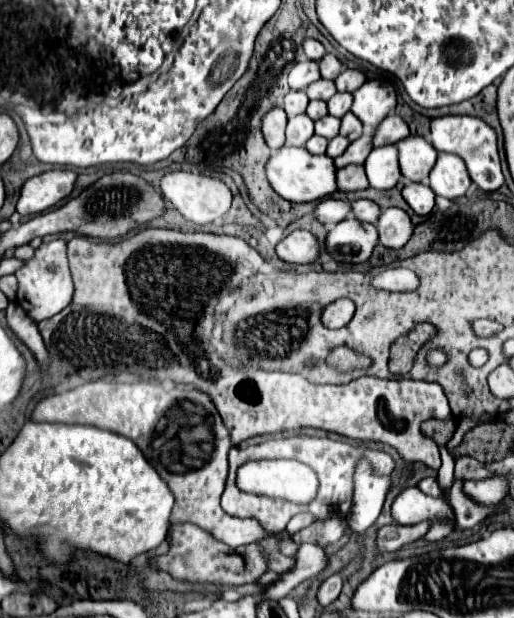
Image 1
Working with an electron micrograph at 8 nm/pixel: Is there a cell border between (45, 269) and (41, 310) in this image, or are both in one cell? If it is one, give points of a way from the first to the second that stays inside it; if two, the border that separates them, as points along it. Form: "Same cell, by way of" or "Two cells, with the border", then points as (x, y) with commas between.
Same cell, by way of (45, 290)

